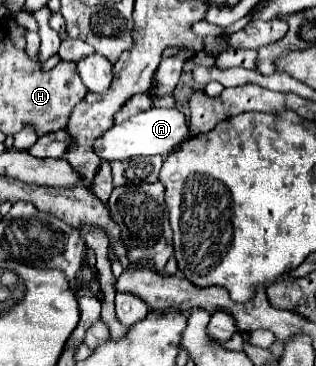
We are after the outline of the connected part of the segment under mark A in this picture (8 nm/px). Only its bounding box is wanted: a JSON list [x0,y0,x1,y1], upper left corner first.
[94,107,198,161]

